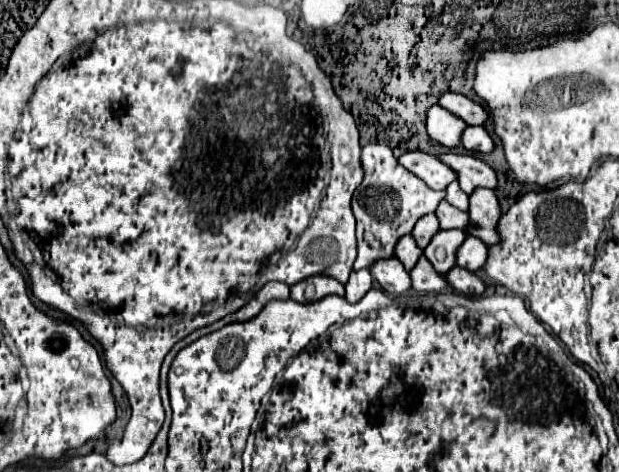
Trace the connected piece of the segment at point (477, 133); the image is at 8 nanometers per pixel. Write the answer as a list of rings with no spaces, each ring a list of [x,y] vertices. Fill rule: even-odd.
[[[466,127],[464,135],[462,135],[462,147],[466,151],[474,151],[474,153],[492,153],[494,139],[484,127]]]

